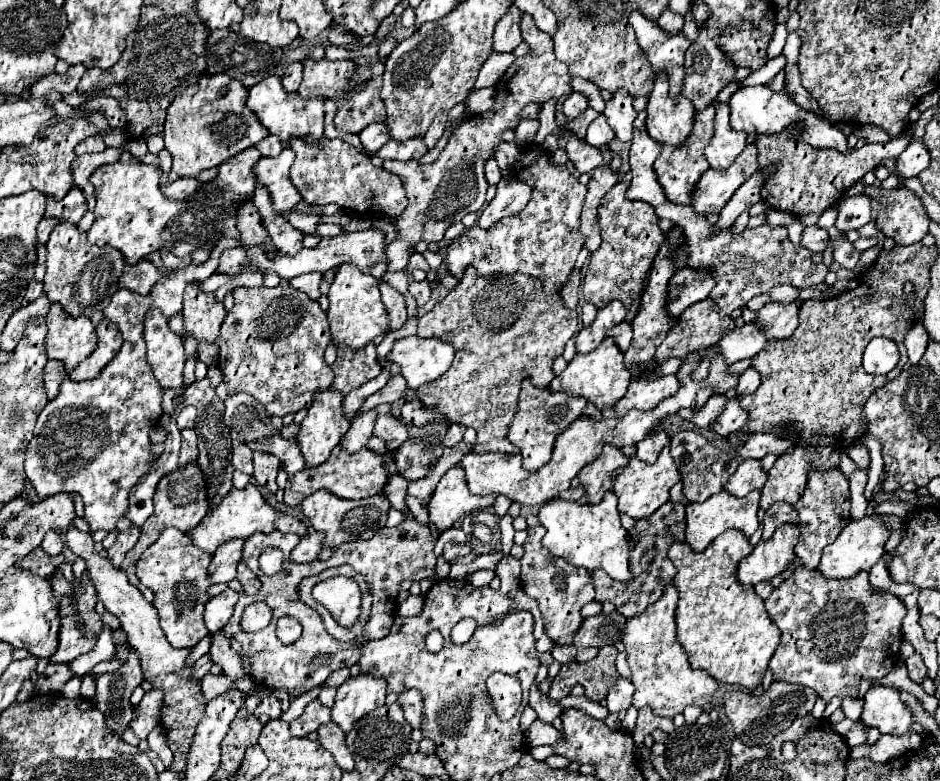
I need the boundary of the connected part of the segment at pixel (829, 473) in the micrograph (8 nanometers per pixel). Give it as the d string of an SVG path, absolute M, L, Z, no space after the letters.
M831 467L827 471L819 471L819 469L809 471L807 493L803 493L801 499L793 505L793 509L799 515L799 529L801 529L801 537L795 547L795 555L801 559L803 567L807 567L807 569L819 567L823 549L829 543L833 543L839 537L839 533L843 531L843 527L851 521L849 507L851 507L849 481L837 467Z

